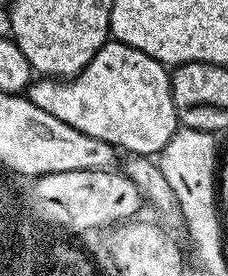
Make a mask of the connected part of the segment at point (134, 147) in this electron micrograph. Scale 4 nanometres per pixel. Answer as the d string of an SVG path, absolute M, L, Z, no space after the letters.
M119 42L104 44L74 77L33 79L26 89L26 95L34 102L34 106L46 110L46 114L62 118L66 126L74 126L74 130L82 130L82 134L90 134L90 138L98 138L117 150L125 148L125 153L137 156L155 157L166 146L166 142L170 142L178 127L169 69L142 54L142 50L134 50Z

